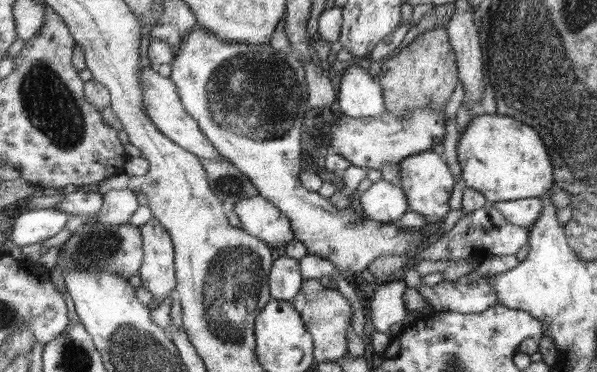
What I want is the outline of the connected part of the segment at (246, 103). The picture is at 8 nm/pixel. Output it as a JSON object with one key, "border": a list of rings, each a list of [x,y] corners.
{"border":[[[198,27],[185,36],[171,62],[172,72],[169,78],[178,88],[186,111],[198,120],[207,139],[214,144],[221,156],[249,178],[259,194],[275,204],[290,219],[295,239],[305,244],[309,254],[326,260],[331,270],[357,274],[368,269],[376,259],[384,255],[414,255],[420,247],[427,244],[424,242],[425,233],[421,230],[405,231],[395,223],[372,220],[362,210],[357,192],[352,195],[350,207],[339,208],[331,199],[311,191],[301,182],[301,125],[309,100],[306,73],[303,73],[303,81],[297,85],[295,57],[289,55],[289,50],[275,50],[270,45],[264,45],[253,51],[253,47],[257,45],[228,42],[212,31]]]}

